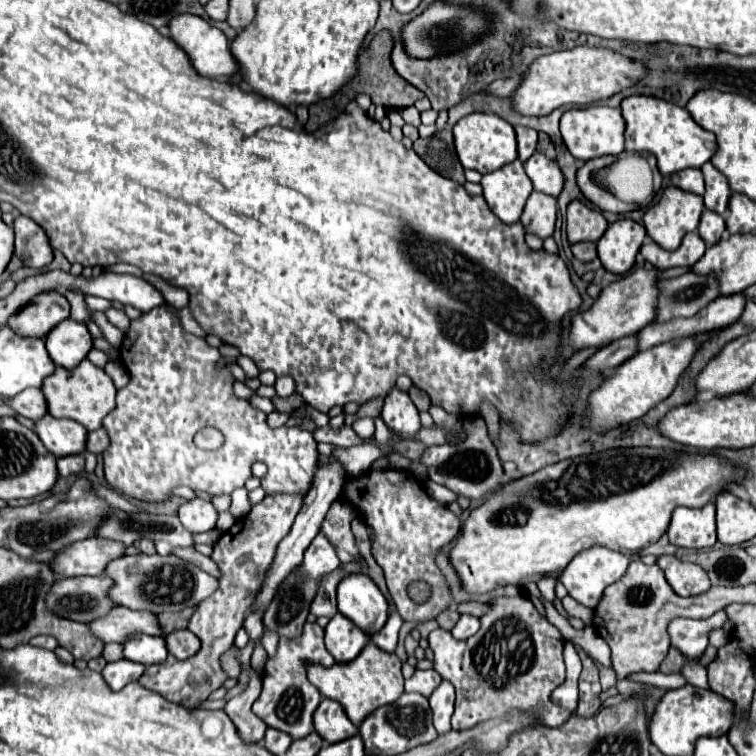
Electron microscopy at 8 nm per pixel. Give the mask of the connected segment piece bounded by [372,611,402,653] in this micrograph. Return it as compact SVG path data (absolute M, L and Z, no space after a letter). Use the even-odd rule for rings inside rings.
M394 611L394 613L388 617L386 625L384 625L378 633L374 633L374 635L372 635L372 641L374 641L380 649L384 649L384 651L390 651L390 653L392 653L392 651L396 649L396 641L398 641L400 625L402 625L402 617Z

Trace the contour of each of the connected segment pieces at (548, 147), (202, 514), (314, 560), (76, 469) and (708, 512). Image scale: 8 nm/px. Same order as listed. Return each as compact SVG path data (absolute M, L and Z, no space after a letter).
M540 133L540 137L538 137L538 151L542 151L550 159L556 159L554 145L552 145L552 141L550 141L550 137L546 133Z
M190 499L180 507L178 513L182 525L192 531L192 533L204 533L216 527L216 519L218 519L218 511L212 507L210 501L204 499Z
M318 533L304 553L300 571L308 577L324 577L332 573L338 565L340 565L340 559L336 555L334 545L328 541L324 533Z
M68 455L58 459L58 473L62 477L84 473L84 455Z
M708 503L702 509L678 507L674 509L668 539L676 547L684 549L706 549L716 543L716 519L714 503Z

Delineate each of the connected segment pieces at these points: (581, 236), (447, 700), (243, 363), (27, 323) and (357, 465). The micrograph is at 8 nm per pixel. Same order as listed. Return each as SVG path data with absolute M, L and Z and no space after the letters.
M572 201L566 211L566 233L570 243L598 241L608 223L598 209L590 209L582 201Z
M442 681L436 691L430 695L430 709L434 713L434 727L440 735L448 733L450 727L450 717L454 713L454 685L450 681Z
M240 355L238 359L236 359L236 363L244 369L244 373L246 373L246 377L258 377L258 367L256 367L256 363L250 359L250 357L244 357L244 355Z
M58 291L36 295L8 319L8 327L22 337L46 337L52 327L70 317L70 303Z
M356 445L356 447L338 447L334 451L334 459L340 459L340 463L344 463L344 469L348 473L348 477L356 477L362 471L366 471L368 467L372 467L372 463L380 457L384 457L386 453L376 447L376 445Z

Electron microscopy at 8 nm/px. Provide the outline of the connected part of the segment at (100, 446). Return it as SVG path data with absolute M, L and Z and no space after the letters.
M100 427L100 429L96 429L96 431L90 431L88 433L88 443L86 443L86 451L90 451L90 453L102 453L106 447L108 447L108 443L110 443L110 439L108 439L108 433L106 433L106 429L104 427Z

